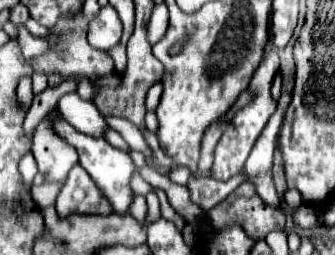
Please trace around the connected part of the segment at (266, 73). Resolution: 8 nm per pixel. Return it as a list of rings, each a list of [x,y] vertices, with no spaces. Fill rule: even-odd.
[[[266,51],[266,55],[262,57],[258,69],[254,71],[252,81],[250,81],[250,85],[248,85],[248,91],[252,91],[252,101],[250,101],[246,107],[242,107],[242,109],[234,115],[232,123],[226,127],[224,135],[220,137],[220,141],[218,141],[216,149],[214,149],[214,165],[212,165],[212,169],[214,169],[214,179],[218,179],[218,181],[228,181],[232,175],[244,171],[244,163],[246,163],[246,159],[248,159],[248,155],[250,155],[250,151],[252,151],[252,147],[254,147],[258,135],[262,133],[264,125],[268,123],[270,115],[272,115],[274,109],[276,109],[276,101],[274,101],[272,95],[270,95],[270,83],[272,83],[274,75],[276,75],[276,71],[278,71],[278,67],[280,67],[278,61],[280,61],[280,59],[278,59],[278,53],[276,53],[276,51]]]

